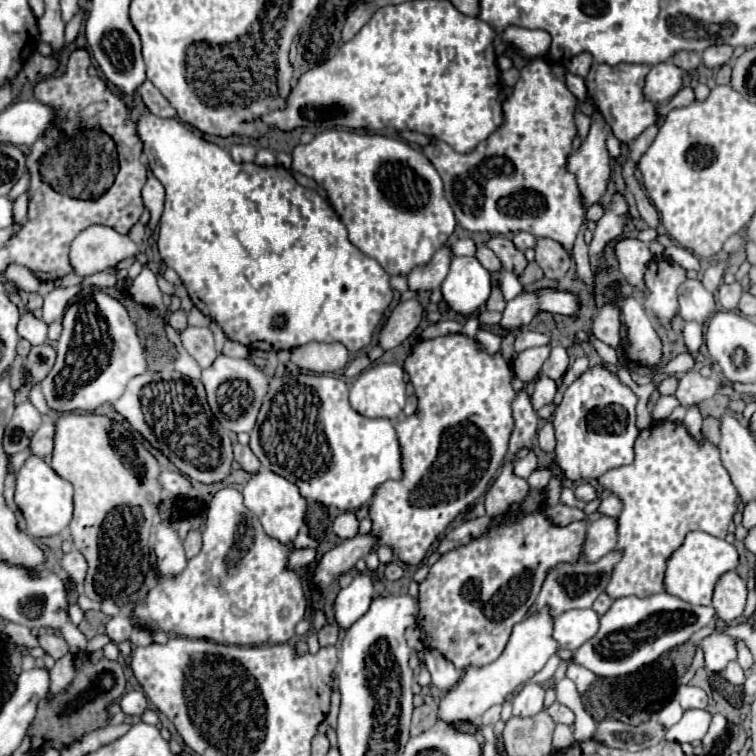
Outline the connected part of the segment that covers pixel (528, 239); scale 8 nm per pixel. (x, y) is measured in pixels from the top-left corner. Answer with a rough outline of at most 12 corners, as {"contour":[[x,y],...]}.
{"contour":[[516,233],[514,245],[518,251],[532,249],[536,237],[530,233]]}

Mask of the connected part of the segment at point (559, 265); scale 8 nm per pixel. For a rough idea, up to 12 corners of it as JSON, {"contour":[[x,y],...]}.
{"contour":[[538,239],[536,263],[550,279],[564,277],[570,253],[552,239]]}

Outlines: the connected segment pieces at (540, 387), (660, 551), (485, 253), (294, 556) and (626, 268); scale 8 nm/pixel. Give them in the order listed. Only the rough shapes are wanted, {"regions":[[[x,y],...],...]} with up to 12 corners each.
{"regions":[[[540,377],[534,395],[534,409],[552,403],[556,383]],[[642,429],[598,485],[616,517],[612,599],[666,591],[686,533],[724,539],[738,493],[708,437]],[[478,245],[478,259],[490,273],[502,271],[502,263],[490,249]],[[294,549],[288,553],[286,567],[301,571],[315,562],[316,550]],[[632,237],[614,243],[618,269],[644,289],[644,269],[652,261],[646,243]]]}

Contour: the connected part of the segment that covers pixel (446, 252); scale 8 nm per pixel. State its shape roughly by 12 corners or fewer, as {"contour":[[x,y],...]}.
{"contour":[[450,247],[408,275],[412,291],[434,291],[448,275]]}

